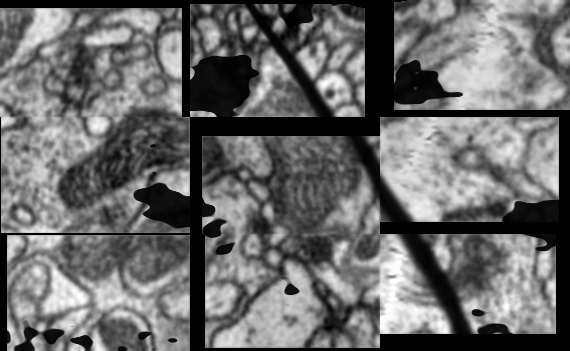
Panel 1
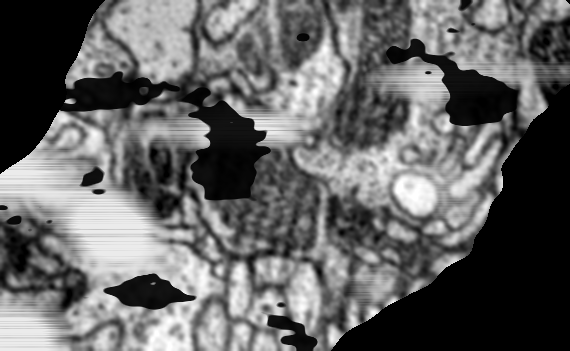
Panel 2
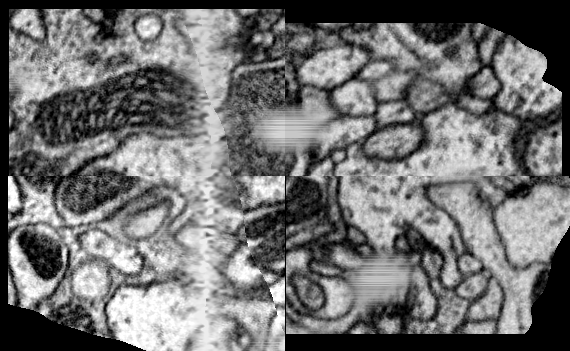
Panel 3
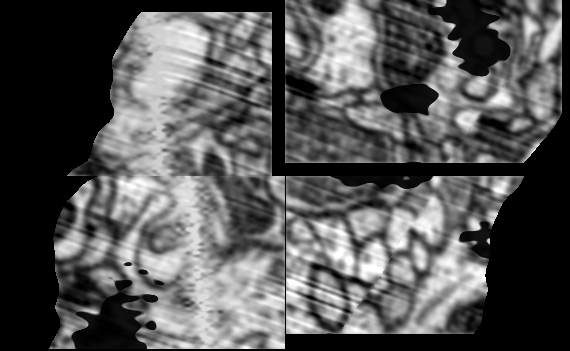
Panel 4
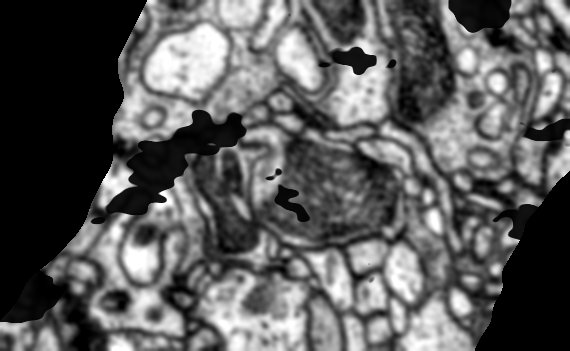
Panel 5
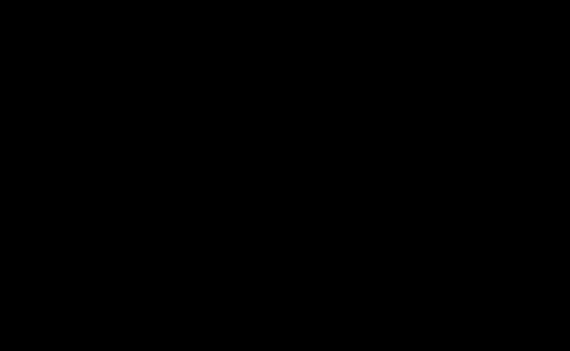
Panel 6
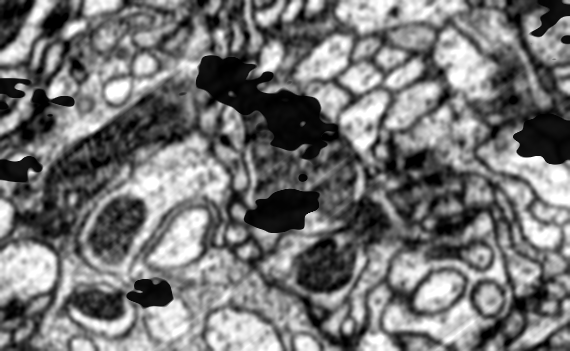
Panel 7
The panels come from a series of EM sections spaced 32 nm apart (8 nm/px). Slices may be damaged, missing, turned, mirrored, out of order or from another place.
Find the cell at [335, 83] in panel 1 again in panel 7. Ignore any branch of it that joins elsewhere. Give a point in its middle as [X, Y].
[361, 78]

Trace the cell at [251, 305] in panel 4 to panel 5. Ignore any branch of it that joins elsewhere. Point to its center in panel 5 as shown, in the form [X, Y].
[263, 317]

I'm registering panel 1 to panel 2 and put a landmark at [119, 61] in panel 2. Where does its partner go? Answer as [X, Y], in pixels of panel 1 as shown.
[324, 341]

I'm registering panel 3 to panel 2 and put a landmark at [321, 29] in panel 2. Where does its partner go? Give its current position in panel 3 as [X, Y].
[100, 174]

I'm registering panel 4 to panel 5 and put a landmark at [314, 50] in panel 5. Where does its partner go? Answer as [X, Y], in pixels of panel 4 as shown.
[300, 17]

